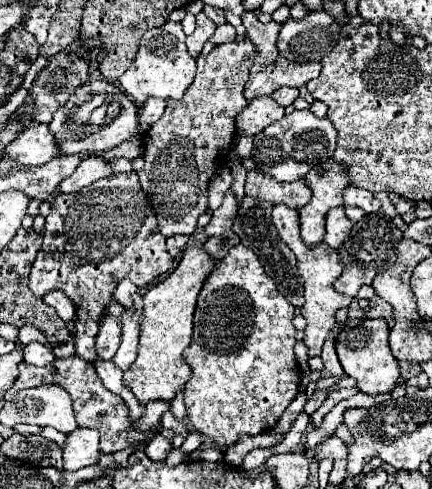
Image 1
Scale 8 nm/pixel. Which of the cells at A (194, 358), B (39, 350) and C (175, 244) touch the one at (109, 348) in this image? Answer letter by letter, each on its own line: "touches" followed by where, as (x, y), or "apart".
A: apart
B: apart
C: apart

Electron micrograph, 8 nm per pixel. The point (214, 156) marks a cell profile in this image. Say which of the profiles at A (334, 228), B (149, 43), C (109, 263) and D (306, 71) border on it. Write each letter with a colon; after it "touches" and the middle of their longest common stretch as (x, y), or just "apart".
A: apart
B: touches (188, 88)
C: touches (152, 206)
D: touches (251, 67)

